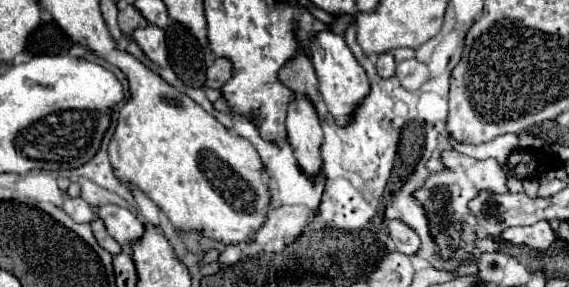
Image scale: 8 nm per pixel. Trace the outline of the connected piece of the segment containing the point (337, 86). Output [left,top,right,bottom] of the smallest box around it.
[310,31,370,127]

